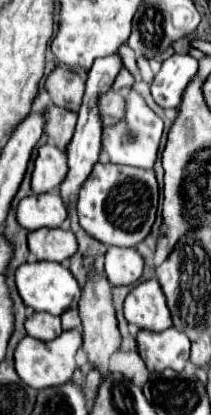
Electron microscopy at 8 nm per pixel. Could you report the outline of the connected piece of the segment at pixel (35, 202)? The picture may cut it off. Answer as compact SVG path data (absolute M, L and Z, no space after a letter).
M56 192L30 194L20 200L16 220L26 230L58 228L66 220L66 206Z

